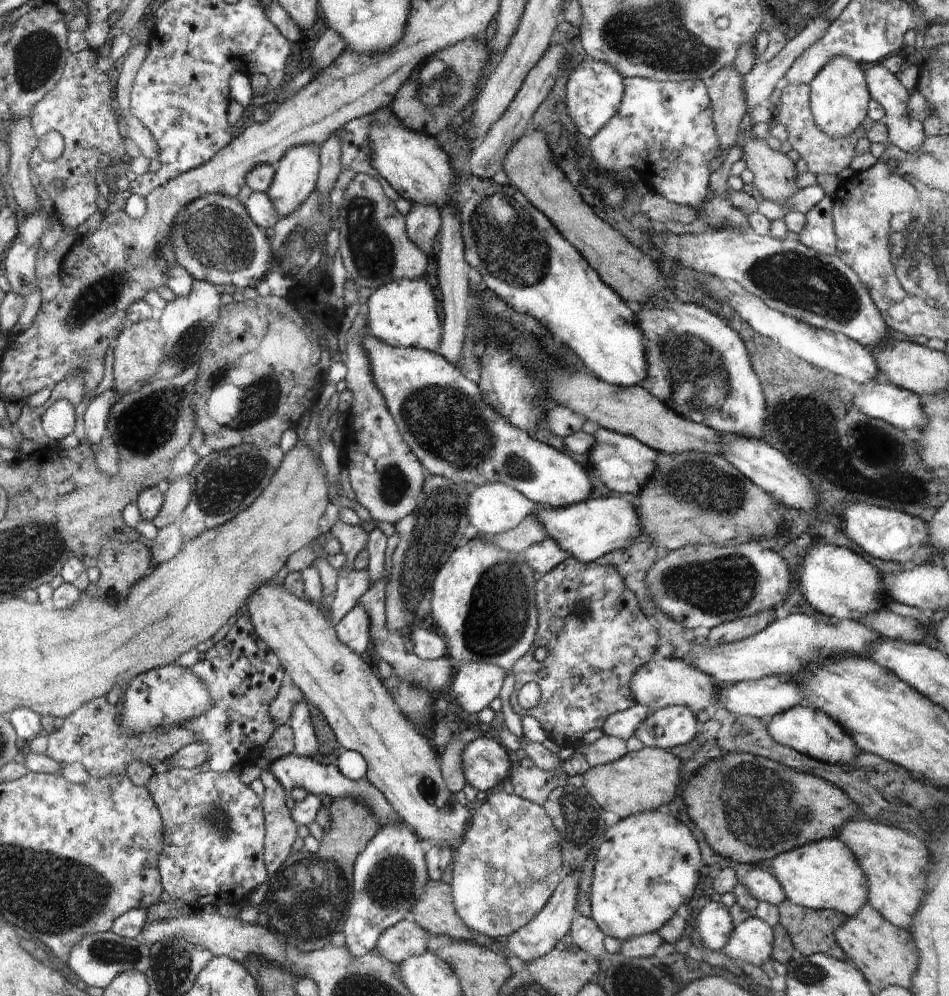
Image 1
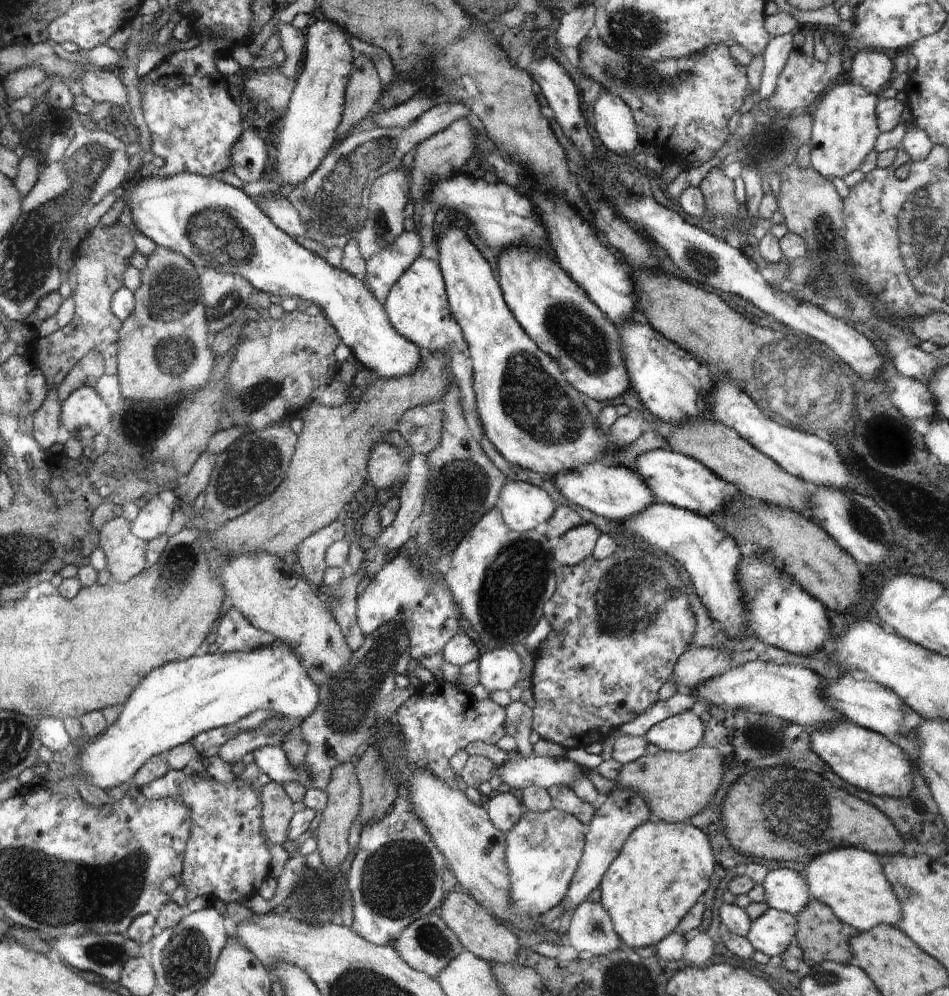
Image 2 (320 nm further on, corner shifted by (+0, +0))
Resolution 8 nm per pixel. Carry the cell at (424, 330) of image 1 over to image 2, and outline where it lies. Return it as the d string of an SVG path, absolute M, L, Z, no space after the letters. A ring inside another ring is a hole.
M421 254L418 255L390 289L383 306L386 308L392 326L401 335L417 345L420 350L426 353L441 352L447 354L451 360L448 369L461 390L461 404L465 415L468 416L468 427L472 428L472 432L476 432L476 440L480 440L481 444L485 432L476 404L473 360L469 353L467 341L463 336L463 330L451 311L450 300L448 300L446 284L445 280L442 280L442 275L443 271L438 268L436 262L422 257Z

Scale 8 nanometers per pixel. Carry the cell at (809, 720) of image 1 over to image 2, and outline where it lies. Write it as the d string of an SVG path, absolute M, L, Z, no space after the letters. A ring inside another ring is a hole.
M850 720L809 730L812 750L848 784L878 796L902 798L913 789L913 766L907 754L890 739Z

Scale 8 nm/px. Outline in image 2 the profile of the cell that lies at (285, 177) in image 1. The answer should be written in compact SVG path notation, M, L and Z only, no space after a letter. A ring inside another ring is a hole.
M319 16L318 20L305 30L307 39L303 62L304 70L295 81L295 91L291 96L288 112L282 120L282 127L278 134L278 158L276 158L276 172L283 178L284 183L294 186L302 183L304 179L310 178L318 170L323 159L330 154L331 148L336 142L340 120L343 120L344 90L347 90L348 76L351 76L350 70L353 70L352 48L348 46L348 38L339 25Z

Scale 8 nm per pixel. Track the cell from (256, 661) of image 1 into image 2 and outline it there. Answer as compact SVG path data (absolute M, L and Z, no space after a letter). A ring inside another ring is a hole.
M234 607L217 620L216 634L215 643L220 653L270 646L276 639L272 633L253 625Z

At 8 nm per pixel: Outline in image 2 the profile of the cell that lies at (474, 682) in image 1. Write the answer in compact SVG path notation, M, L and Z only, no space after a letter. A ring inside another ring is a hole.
M481 650L478 658L479 683L488 690L510 690L520 676L522 660L514 650Z

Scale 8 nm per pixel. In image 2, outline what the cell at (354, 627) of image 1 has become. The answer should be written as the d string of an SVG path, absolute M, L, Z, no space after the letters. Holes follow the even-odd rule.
M398 553L372 576L364 593L357 598L358 624L366 636L408 613L414 622L411 658L425 664L435 675L446 661L444 648L463 631L465 625L460 604L456 602L445 576L438 570L438 563L439 560L427 567L427 571L432 573L432 583L428 583L417 571L417 566L408 561L406 555Z

